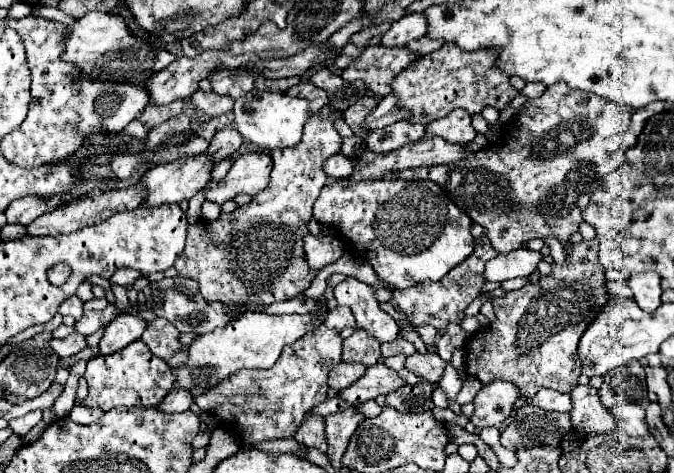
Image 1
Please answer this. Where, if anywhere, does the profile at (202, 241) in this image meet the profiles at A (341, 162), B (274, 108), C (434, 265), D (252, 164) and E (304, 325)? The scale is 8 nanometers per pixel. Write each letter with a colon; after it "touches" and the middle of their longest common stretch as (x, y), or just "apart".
A: touches (324, 162)
B: touches (298, 142)
C: touches (317, 198)
D: touches (269, 176)
E: touches (252, 311)

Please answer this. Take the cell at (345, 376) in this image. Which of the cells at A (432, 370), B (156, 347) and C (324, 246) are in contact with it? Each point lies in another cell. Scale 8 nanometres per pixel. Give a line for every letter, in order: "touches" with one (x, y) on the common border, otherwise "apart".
A: apart
B: apart
C: apart

